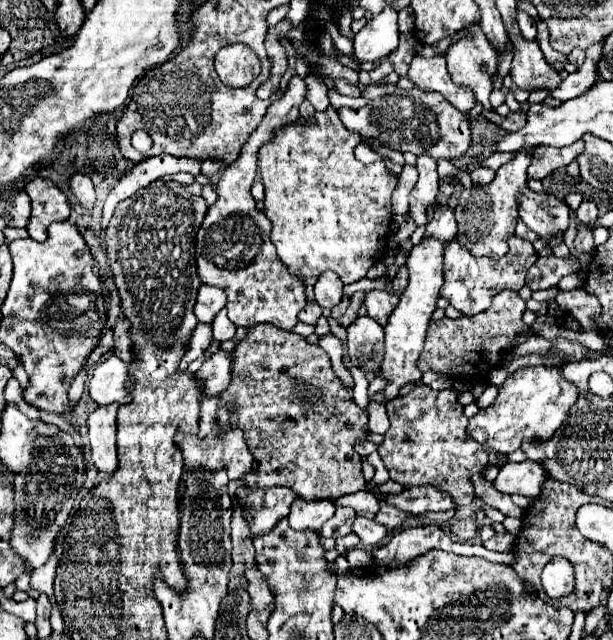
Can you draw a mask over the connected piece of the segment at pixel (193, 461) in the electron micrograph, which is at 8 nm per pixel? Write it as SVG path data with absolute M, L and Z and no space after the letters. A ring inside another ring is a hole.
M226 425L224 431L214 431L212 435L208 435L206 439L196 439L196 435L184 435L180 429L174 437L174 441L178 443L178 447L182 449L184 455L184 467L190 469L198 469L198 467L206 467L210 471L226 467L228 469L228 477L230 479L240 479L246 471L252 469L252 453L246 445L246 437L242 433L242 429L234 427L234 425Z

